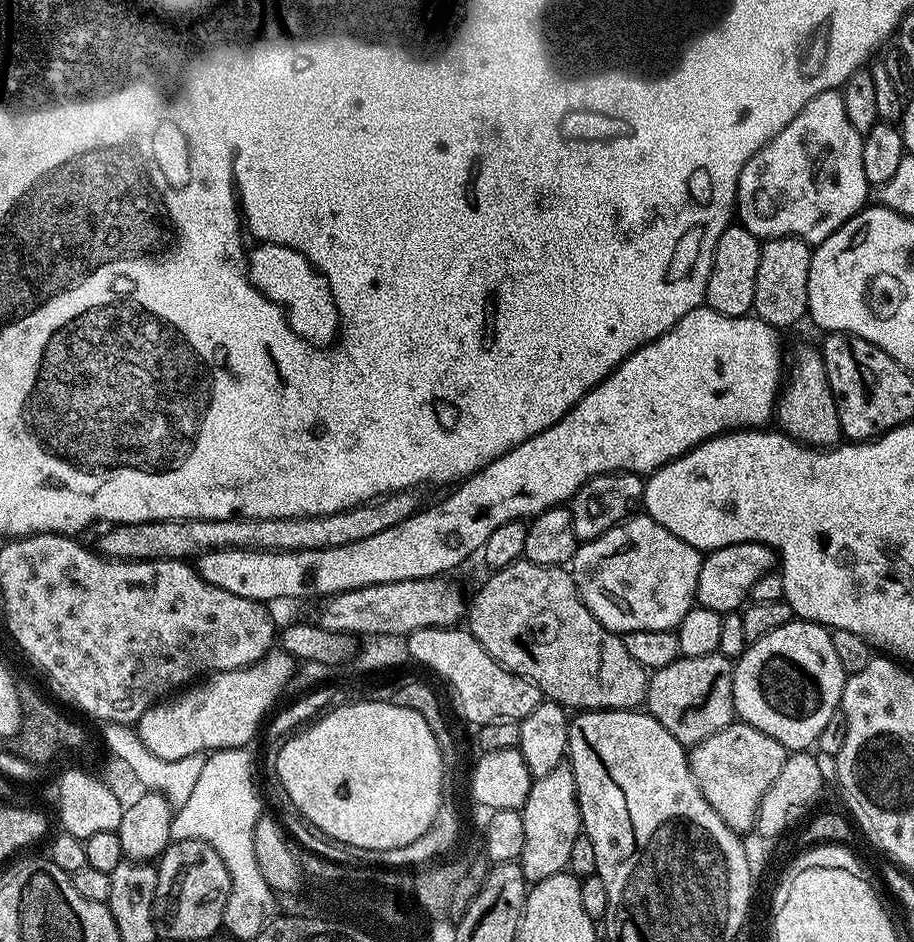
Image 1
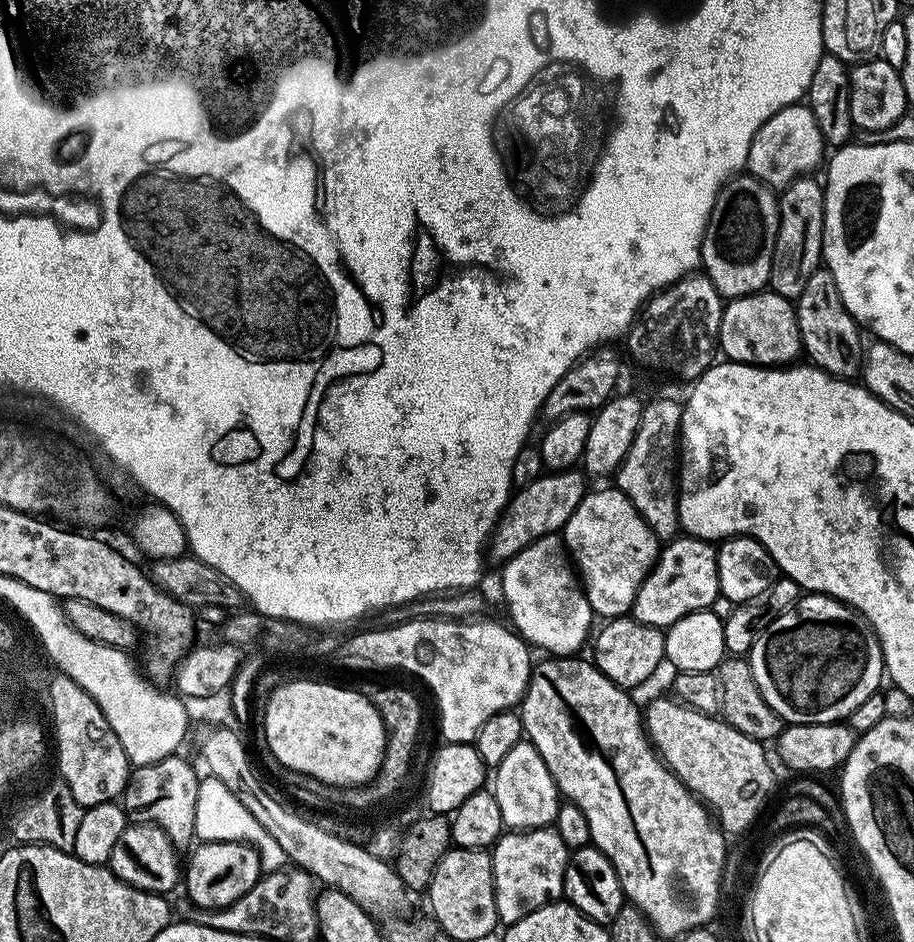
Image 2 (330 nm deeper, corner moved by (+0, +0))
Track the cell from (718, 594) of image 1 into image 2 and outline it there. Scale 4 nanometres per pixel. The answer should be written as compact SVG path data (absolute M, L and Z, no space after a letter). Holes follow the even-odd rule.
M684 534L661 547L655 566L648 571L634 598L631 615L638 622L666 630L686 614L708 610L718 595L716 548L709 541Z

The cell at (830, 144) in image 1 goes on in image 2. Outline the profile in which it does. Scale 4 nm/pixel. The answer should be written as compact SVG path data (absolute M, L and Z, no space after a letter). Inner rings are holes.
M797 102L778 110L754 134L754 142L750 142L747 171L757 180L773 190L783 190L795 180L807 177L825 159L826 145L818 130L818 122L814 122L814 114L807 103Z

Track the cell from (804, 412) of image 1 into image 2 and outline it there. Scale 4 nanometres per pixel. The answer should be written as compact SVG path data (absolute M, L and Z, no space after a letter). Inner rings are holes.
M771 290L729 299L724 305L718 348L737 364L755 364L761 368L791 365L802 352L793 301Z

